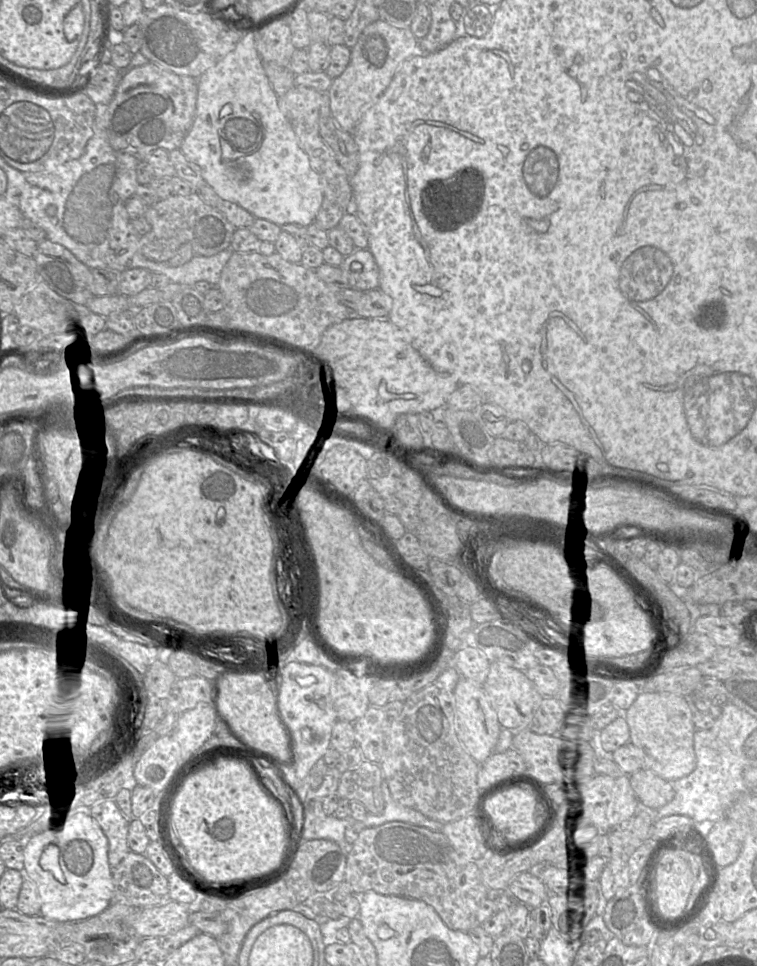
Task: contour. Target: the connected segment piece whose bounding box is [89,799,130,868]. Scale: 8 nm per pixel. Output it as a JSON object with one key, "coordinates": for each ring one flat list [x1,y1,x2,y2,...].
{"coordinates":[[114,799,97,803,89,813,97,820,108,839,109,865,111,868,116,867,130,852,127,843,130,821,123,816]]}

